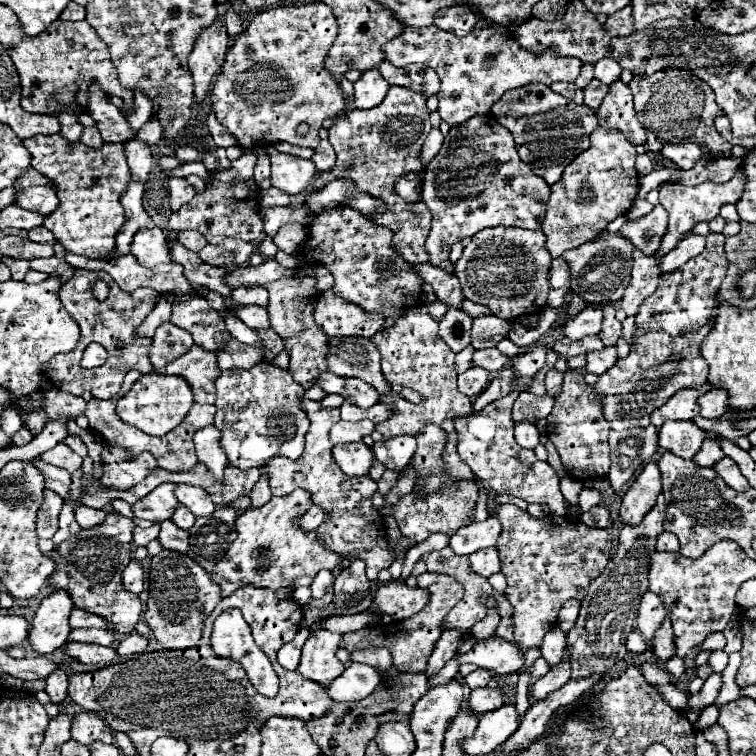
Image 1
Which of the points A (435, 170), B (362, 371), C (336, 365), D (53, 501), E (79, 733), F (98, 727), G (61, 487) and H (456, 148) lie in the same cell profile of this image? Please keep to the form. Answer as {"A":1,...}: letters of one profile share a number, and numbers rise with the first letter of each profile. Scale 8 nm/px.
{"A":1,"B":2,"C":2,"D":3,"E":4,"F":4,"G":5,"H":1}

